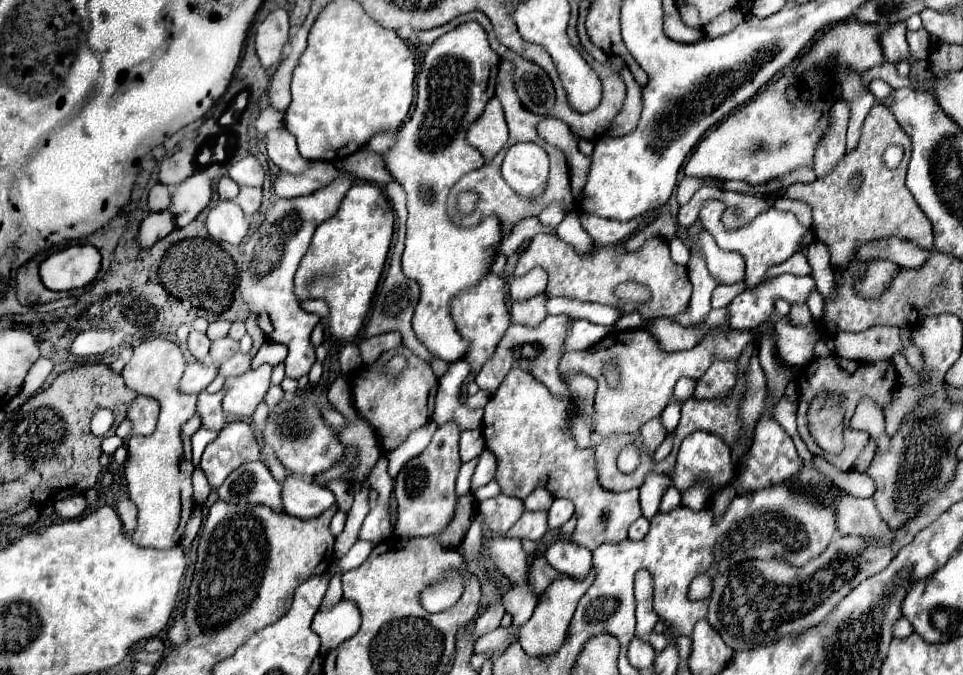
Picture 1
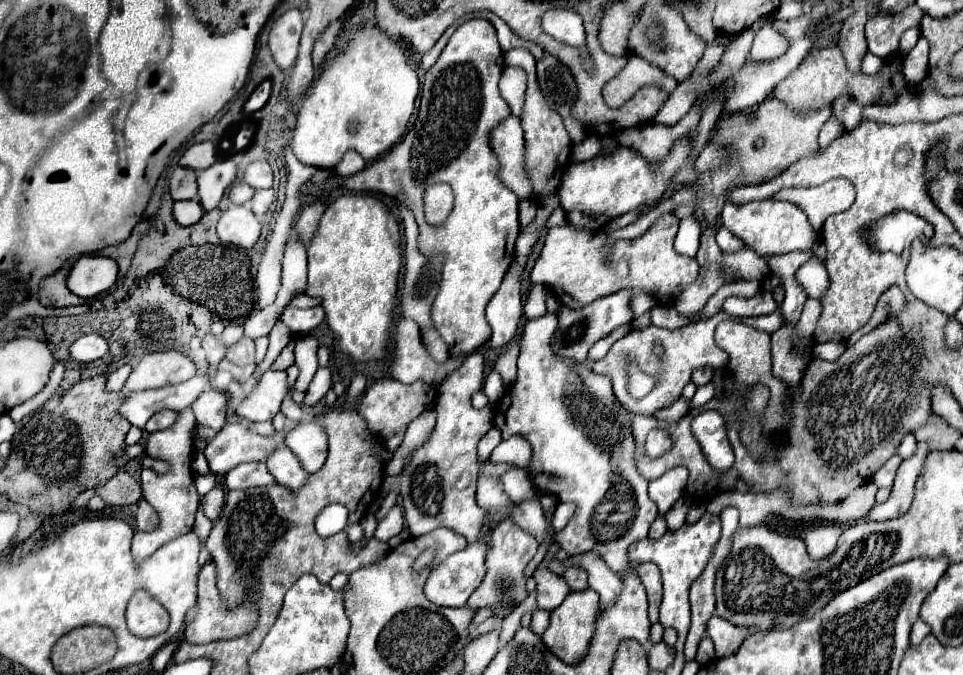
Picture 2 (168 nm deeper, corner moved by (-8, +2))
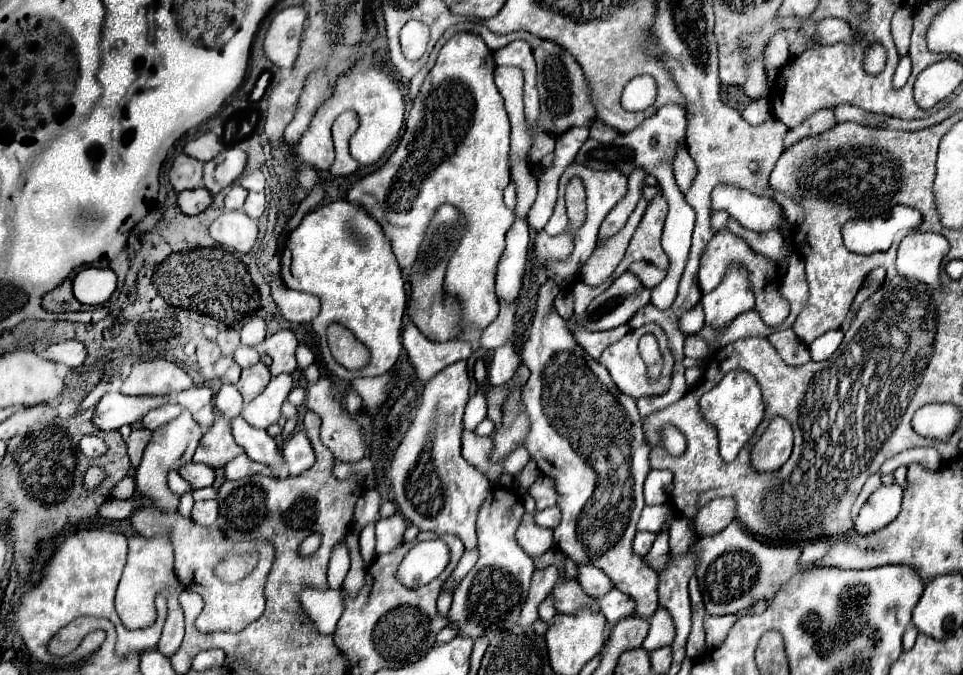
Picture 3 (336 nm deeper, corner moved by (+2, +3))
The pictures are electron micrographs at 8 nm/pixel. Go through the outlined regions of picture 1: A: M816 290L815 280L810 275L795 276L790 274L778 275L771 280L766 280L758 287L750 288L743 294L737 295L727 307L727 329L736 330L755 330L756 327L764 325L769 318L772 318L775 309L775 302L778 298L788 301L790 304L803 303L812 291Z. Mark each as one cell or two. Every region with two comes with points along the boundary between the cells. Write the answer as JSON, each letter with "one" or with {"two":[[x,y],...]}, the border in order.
{"A":"one"}

